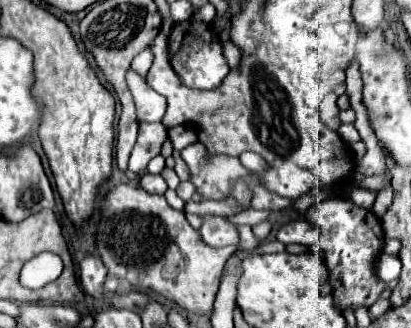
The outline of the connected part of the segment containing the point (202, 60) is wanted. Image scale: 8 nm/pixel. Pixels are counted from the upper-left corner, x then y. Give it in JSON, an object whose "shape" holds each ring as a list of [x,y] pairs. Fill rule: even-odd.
{"shape":[[[194,16],[190,20],[174,24],[168,36],[168,60],[172,64],[172,70],[182,80],[182,84],[194,90],[214,90],[224,82],[224,78],[230,72],[230,66],[224,58],[224,46],[218,34],[210,24],[196,20]]]}

